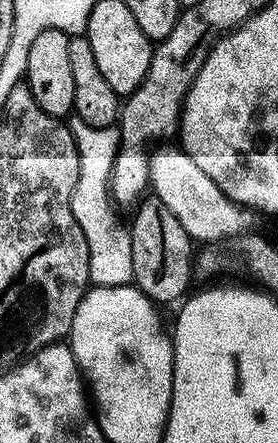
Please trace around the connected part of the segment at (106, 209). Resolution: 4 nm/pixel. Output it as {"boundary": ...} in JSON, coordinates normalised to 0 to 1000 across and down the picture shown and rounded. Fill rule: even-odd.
{"boundary":[[[281,275],[263,282],[259,316],[288,348],[288,402],[259,447],[259,474],[324,558],[324,639],[360,650],[478,643],[475,582],[464,567],[424,562],[424,497],[410,490],[417,460],[403,449],[403,400],[432,341],[428,291],[324,289]]]}

